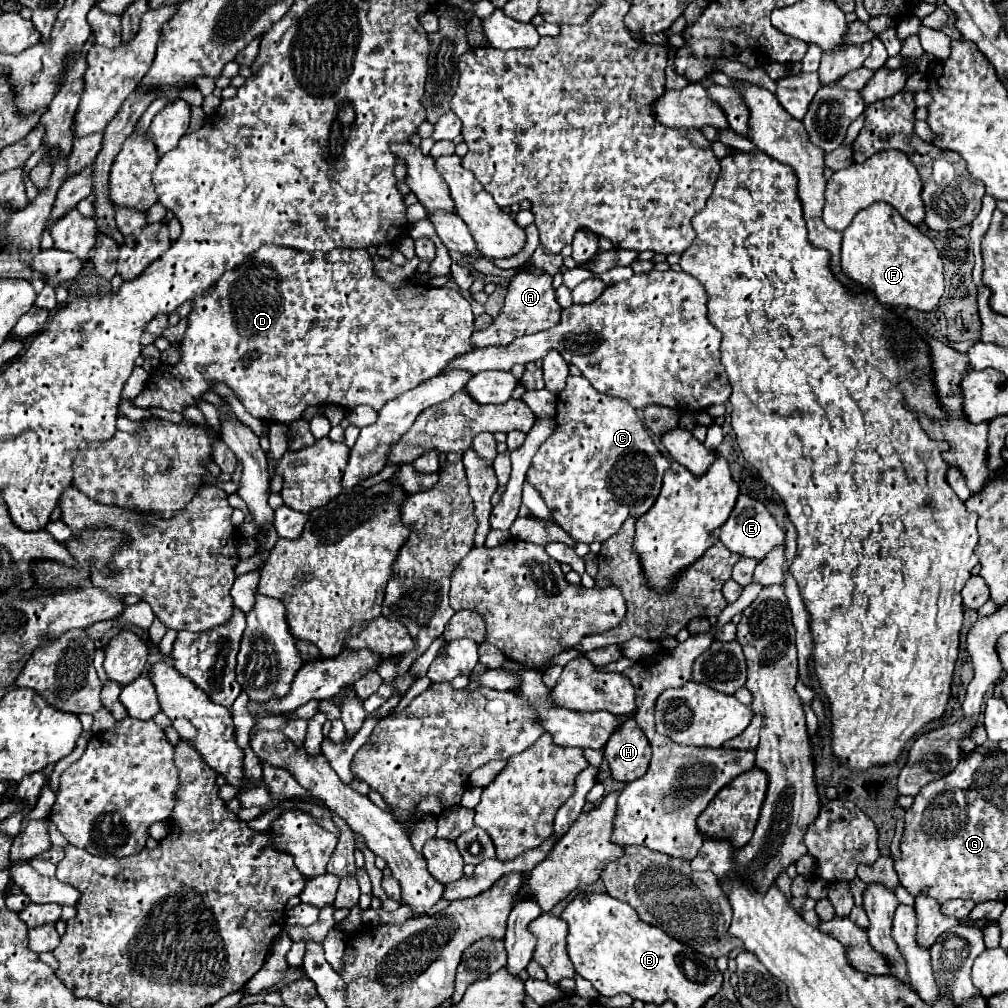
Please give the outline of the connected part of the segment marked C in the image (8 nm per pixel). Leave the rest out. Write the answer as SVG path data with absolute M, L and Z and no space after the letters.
M582 374L570 376L566 388L558 394L554 420L556 430L538 448L526 478L542 494L554 522L576 542L604 542L618 532L618 528L628 516L638 518L652 508L658 498L662 476L668 470L670 460L658 452L636 408L628 406L628 402L620 398L596 392Z

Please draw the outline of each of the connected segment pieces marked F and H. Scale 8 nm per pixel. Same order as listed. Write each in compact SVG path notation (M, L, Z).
M876 202L860 210L850 226L844 230L842 238L842 272L854 280L856 284L872 290L876 298L886 306L906 306L922 312L930 312L936 308L938 300L944 294L944 274L942 274L942 258L934 246L934 242L922 234L914 224L906 222L892 206L884 202Z
M634 718L620 724L606 742L604 752L612 768L612 776L620 782L632 782L644 776L652 758L650 742Z

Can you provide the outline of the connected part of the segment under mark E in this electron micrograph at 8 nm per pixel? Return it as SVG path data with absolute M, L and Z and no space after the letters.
M742 494L730 514L730 518L714 532L716 538L732 552L738 552L742 556L750 556L750 558L764 558L764 554L768 554L768 550L772 550L772 546L778 546L780 542L784 542L784 530L776 524L774 516L766 510L766 506L760 500L754 500L746 494Z

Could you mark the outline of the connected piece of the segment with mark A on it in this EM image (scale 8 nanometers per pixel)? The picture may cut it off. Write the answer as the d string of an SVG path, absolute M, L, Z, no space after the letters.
M516 270L514 278L510 280L508 294L504 308L500 314L494 318L494 324L488 330L474 332L470 342L474 348L486 348L486 346L508 346L514 338L524 336L524 334L536 334L540 330L552 328L560 320L560 306L556 302L554 290L552 290L552 276L548 272L536 276L530 270Z

